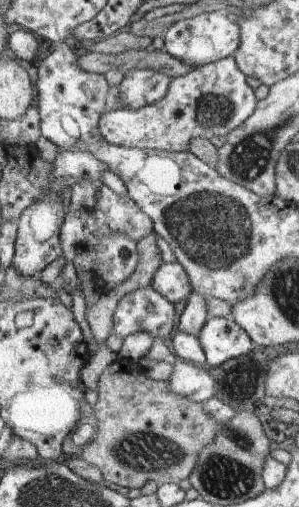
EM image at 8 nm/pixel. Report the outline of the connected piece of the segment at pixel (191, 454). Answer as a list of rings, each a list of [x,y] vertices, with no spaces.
[[[138,362],[127,366],[109,365],[99,377],[98,400],[92,405],[96,416],[94,436],[83,446],[84,462],[97,466],[103,473],[104,482],[112,490],[136,490],[144,486],[149,479],[158,485],[178,483],[189,474],[196,464],[197,454],[210,444],[224,423],[212,418],[201,403],[193,403],[187,398],[174,394],[166,381],[154,381],[146,378]]]

